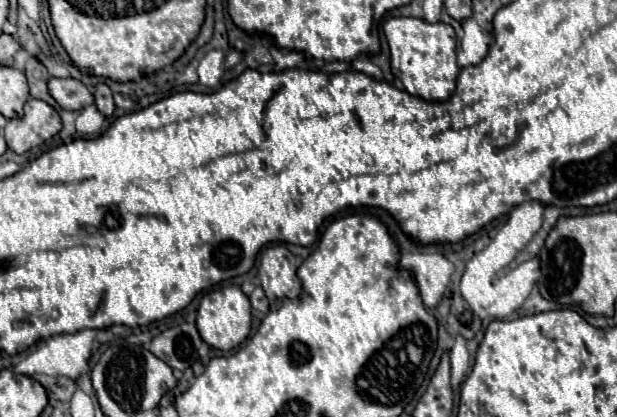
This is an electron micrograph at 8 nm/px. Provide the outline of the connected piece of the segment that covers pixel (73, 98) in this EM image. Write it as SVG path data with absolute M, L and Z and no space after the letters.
M48 77L46 85L48 85L48 93L52 95L52 99L62 109L80 111L80 109L92 105L92 93L78 79L72 79L72 77L66 77L66 79Z

